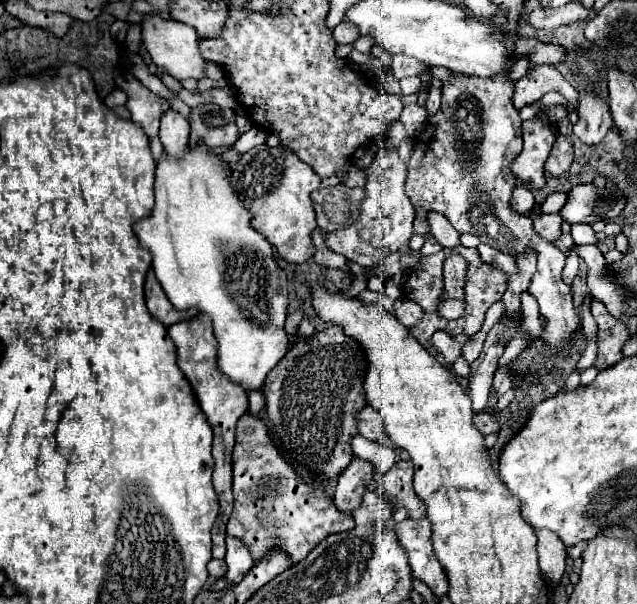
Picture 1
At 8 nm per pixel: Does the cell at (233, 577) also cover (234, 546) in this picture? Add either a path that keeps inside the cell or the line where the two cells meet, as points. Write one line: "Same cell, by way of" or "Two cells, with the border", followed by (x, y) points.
Same cell, by way of (232, 556)

